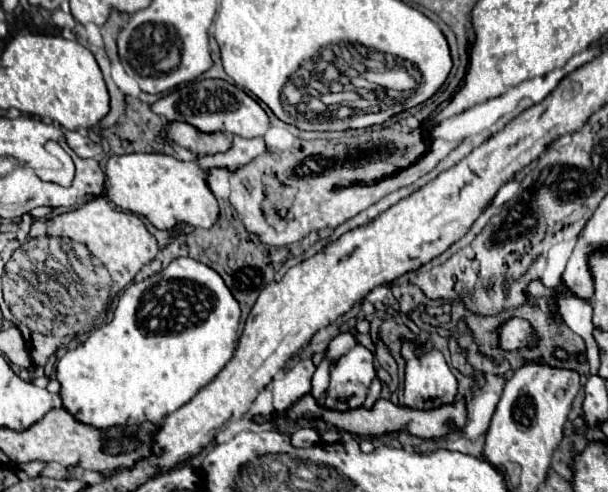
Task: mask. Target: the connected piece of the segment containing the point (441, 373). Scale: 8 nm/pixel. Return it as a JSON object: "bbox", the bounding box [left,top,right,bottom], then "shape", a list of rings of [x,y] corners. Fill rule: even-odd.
{"bbox":[403,343,457,409],"shape":[[[403,343],[403,357],[407,361],[404,381],[404,404],[413,409],[437,409],[441,405],[453,403],[457,397],[457,379],[451,373],[445,357],[441,351],[429,351],[421,353],[421,349],[415,349],[411,343]]]}

